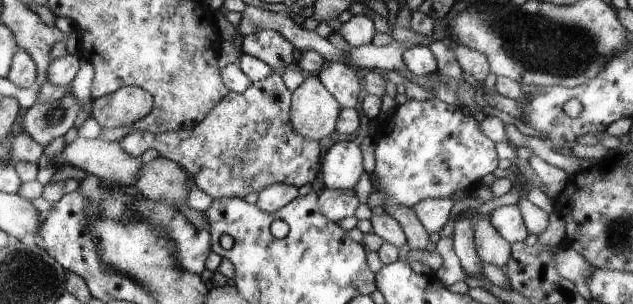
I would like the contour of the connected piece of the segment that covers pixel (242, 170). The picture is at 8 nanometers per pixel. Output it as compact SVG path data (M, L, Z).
M278 72L271 73L266 79L251 83L245 92L229 91L225 99L196 124L191 130L167 131L161 135L133 131L117 141L125 152L136 159L147 150L157 150L159 156L182 165L194 177L194 183L215 199L245 197L249 192L257 192L273 183L296 186L311 184L317 178L321 160L321 146L309 146L309 140L292 127L290 112L293 108L293 93L285 86Z

